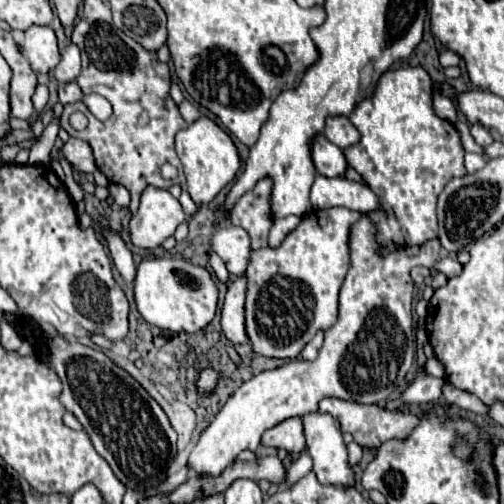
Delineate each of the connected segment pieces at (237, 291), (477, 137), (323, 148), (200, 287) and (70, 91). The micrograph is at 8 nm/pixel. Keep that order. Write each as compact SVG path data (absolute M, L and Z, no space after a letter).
M240 275L234 279L234 283L228 287L224 305L222 305L222 331L230 343L248 343L246 335L246 311L244 311L244 301L246 301L246 287L248 279L246 275Z
M479 123L473 124L470 127L470 133L474 137L474 141L478 145L482 145L482 147L488 147L494 141L491 133Z
M322 133L312 139L312 161L316 165L316 171L326 177L340 177L348 167L342 149L330 143Z
M174 257L144 259L134 279L134 299L140 315L148 323L174 333L198 333L206 329L216 315L218 295L216 281L206 267Z
M66 83L66 85L60 85L58 87L58 95L60 95L60 103L62 105L68 105L68 103L76 103L82 99L82 91L78 87L78 83Z

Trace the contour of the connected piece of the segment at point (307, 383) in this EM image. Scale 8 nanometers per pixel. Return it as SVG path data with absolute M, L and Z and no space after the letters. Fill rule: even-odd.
M362 217L352 227L350 251L352 263L340 289L338 321L324 331L324 347L316 361L294 359L274 371L262 371L238 387L214 421L208 423L190 453L188 465L196 473L220 475L240 451L256 449L266 429L288 417L316 411L324 397L384 405L406 383L416 353L410 279L416 257L408 257L404 249L386 257L376 255L374 225L368 217ZM340 365L344 367L344 377Z

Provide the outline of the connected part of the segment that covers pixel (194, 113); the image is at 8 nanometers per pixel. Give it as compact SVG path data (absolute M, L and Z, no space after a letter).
M184 99L184 101L178 105L178 109L180 109L180 115L184 117L186 123L194 123L194 121L200 117L200 111L198 111L188 99Z

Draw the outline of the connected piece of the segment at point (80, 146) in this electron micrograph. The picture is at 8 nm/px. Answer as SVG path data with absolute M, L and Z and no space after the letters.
M70 137L62 147L64 157L80 171L80 173L91 174L96 171L97 166L92 157L92 149L86 141Z

